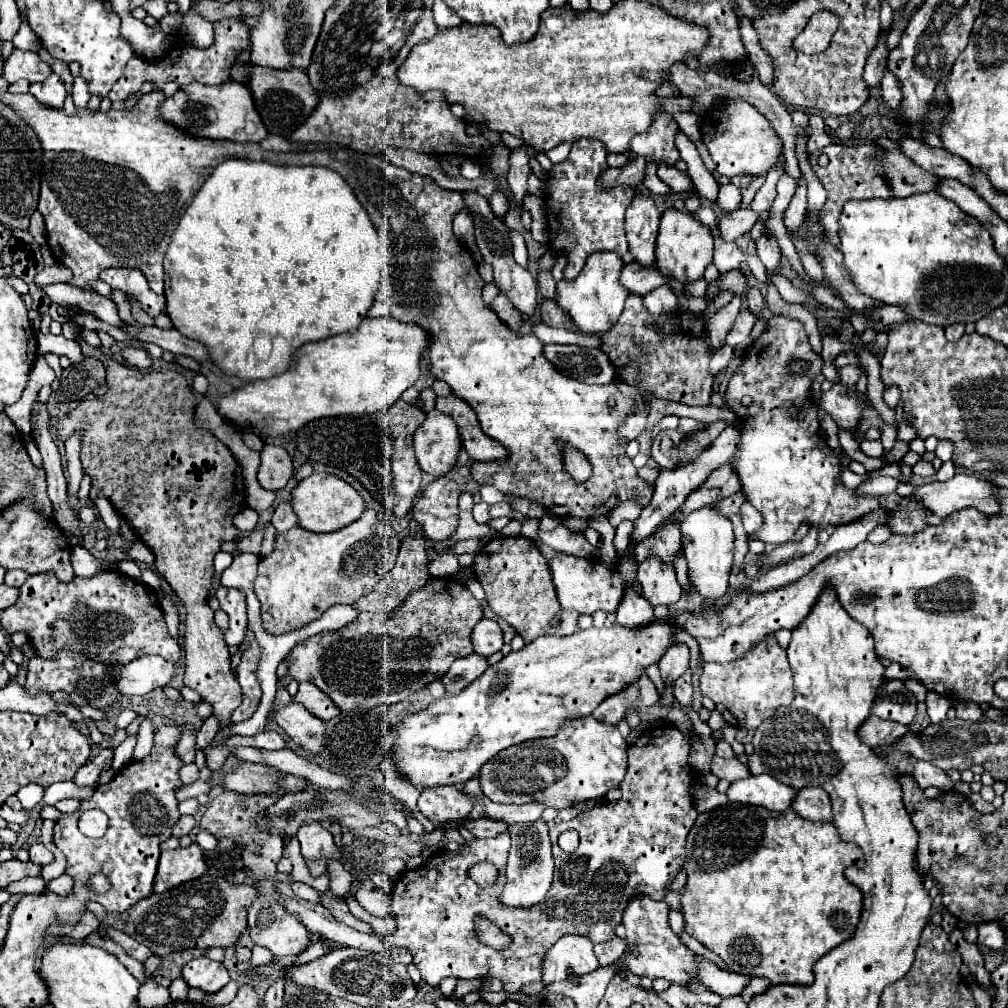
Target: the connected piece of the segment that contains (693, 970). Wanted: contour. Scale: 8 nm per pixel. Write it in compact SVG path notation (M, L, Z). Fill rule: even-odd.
M635 897L629 907L623 913L623 925L627 929L627 943L633 947L637 955L623 955L621 961L615 961L615 971L631 971L639 977L649 977L649 979L667 979L669 983L677 985L687 985L689 979L699 979L707 989L713 993L719 993L723 997L731 995L741 995L741 991L747 987L751 977L733 973L729 969L717 967L703 955L695 955L691 949L687 949L681 939L671 931L669 921L667 921L669 905L663 901L653 901L649 897Z

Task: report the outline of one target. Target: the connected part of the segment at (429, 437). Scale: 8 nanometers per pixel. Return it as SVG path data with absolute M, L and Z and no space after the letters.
M433 409L415 431L413 445L421 471L441 477L455 467L463 443L459 441L459 429L451 417Z

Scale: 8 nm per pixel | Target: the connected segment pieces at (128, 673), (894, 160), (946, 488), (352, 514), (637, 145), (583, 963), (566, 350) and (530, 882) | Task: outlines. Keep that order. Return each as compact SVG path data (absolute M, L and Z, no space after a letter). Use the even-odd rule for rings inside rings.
M143 655L115 669L115 687L123 695L147 695L157 687L165 687L175 675L175 665L159 655Z
M879 151L875 153L879 161L883 161L883 177L891 185L893 197L909 197L915 193L935 191L937 177L919 169L919 165L911 163L899 151Z
M957 473L945 483L937 481L921 485L915 495L923 499L925 507L939 517L947 517L967 507L987 515L999 515L1001 509L997 487L991 481L977 477L975 473Z
M313 473L307 479L299 481L293 489L291 505L299 519L297 527L307 529L311 533L333 533L337 529L343 529L349 523L357 521L365 509L361 495L349 483L329 473Z
M659 111L649 131L633 137L630 143L631 151L639 157L653 155L655 159L661 159L665 165L675 165L675 161L679 159L675 147L675 133L677 123L673 121L673 117L669 113Z
M581 935L561 937L549 951L543 963L543 981L565 981L567 977L581 977L599 967L593 953L593 943Z
M545 345L545 357L559 367L561 373L591 385L615 381L611 361L599 349L583 349L577 345Z
M539 819L531 825L521 827L521 831L519 825L511 825L509 835L511 835L511 849L507 861L507 883L503 893L499 895L499 903L505 907L527 909L545 899L553 881L553 855L551 855L551 841L547 835L547 823Z

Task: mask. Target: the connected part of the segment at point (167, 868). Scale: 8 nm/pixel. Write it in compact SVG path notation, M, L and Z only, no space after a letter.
M195 843L187 849L161 851L153 893L165 893L183 881L193 881L195 877L201 877L205 869L203 849L199 849Z

